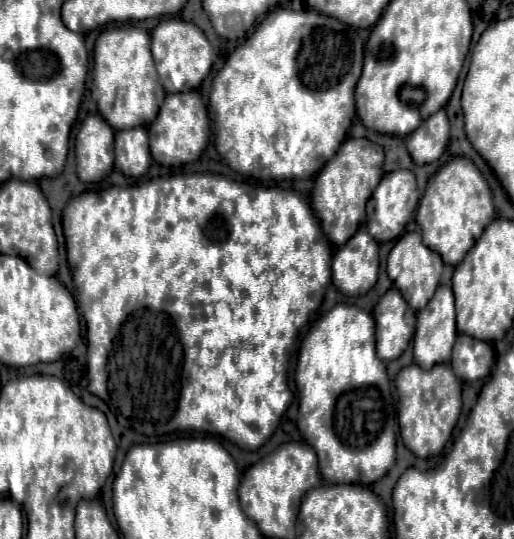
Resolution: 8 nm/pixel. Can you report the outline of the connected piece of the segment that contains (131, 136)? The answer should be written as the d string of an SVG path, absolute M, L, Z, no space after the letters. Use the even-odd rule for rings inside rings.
M144 127L118 130L114 140L114 154L116 154L116 170L124 176L142 176L152 158L148 150L148 131Z

